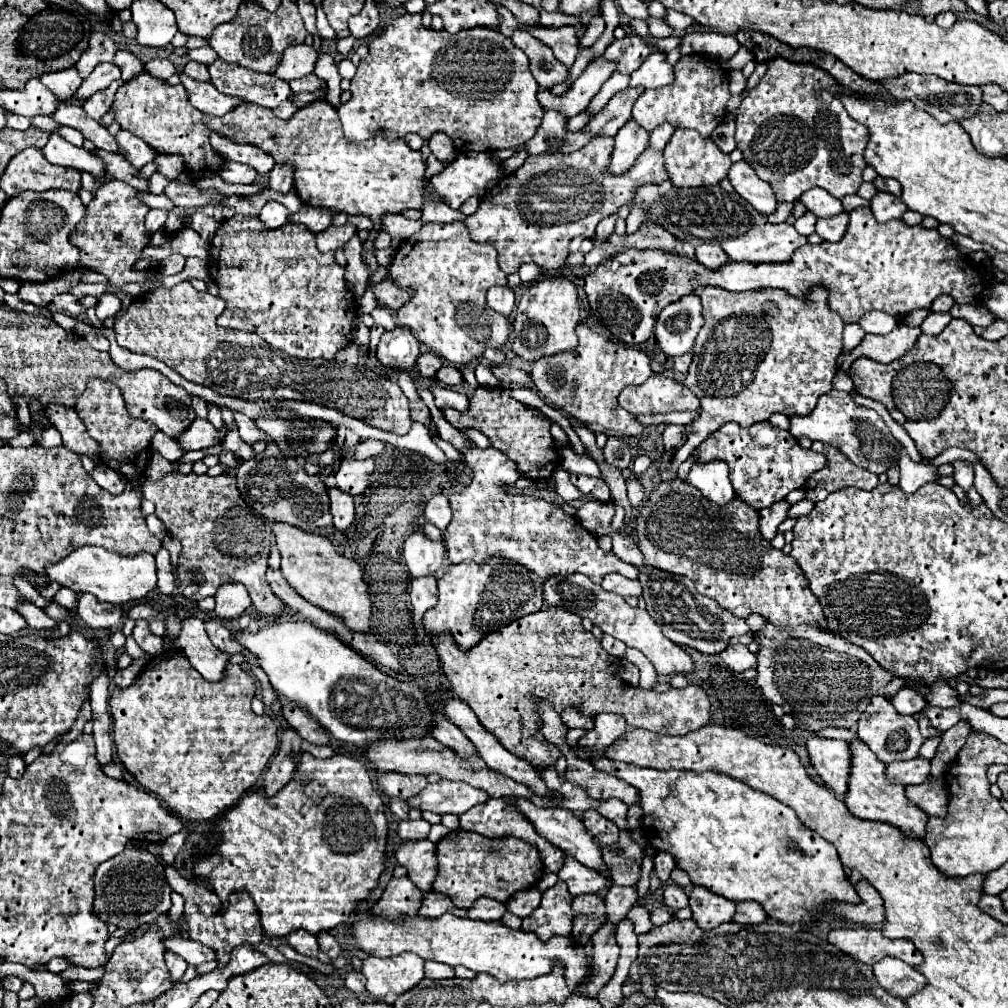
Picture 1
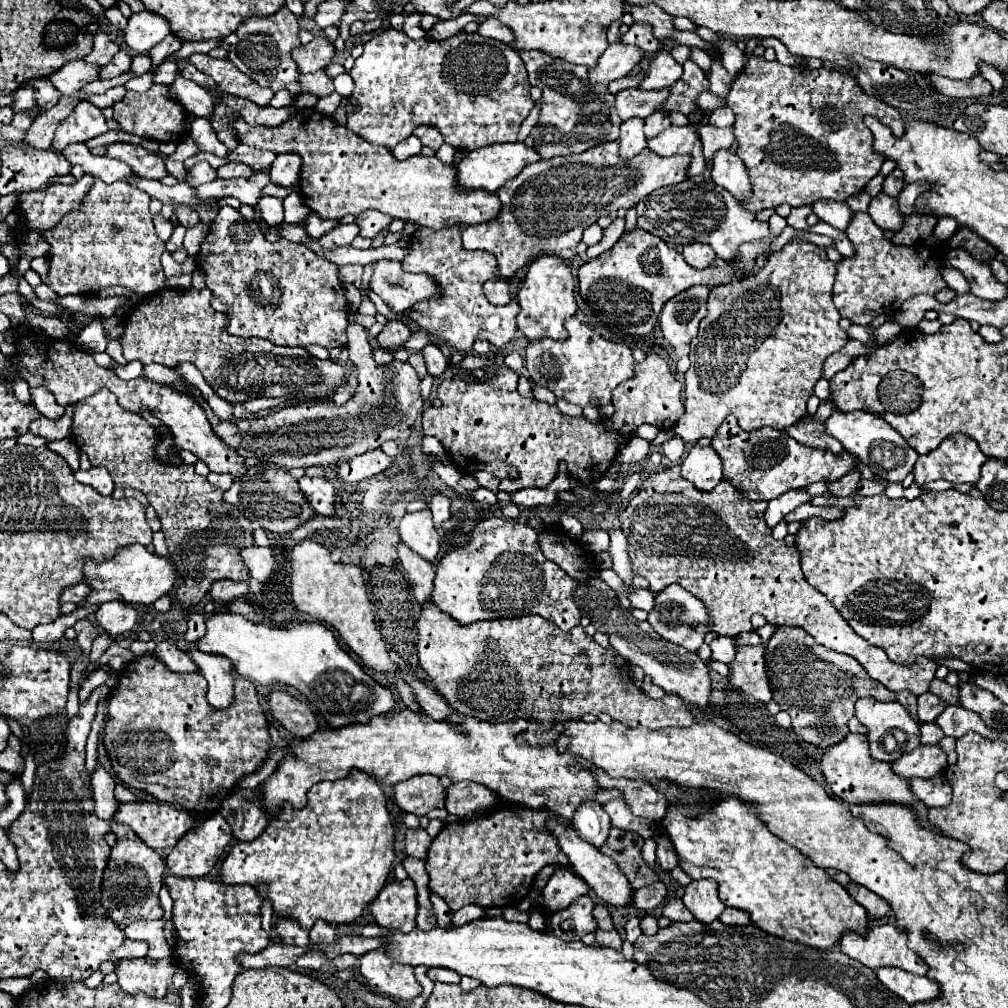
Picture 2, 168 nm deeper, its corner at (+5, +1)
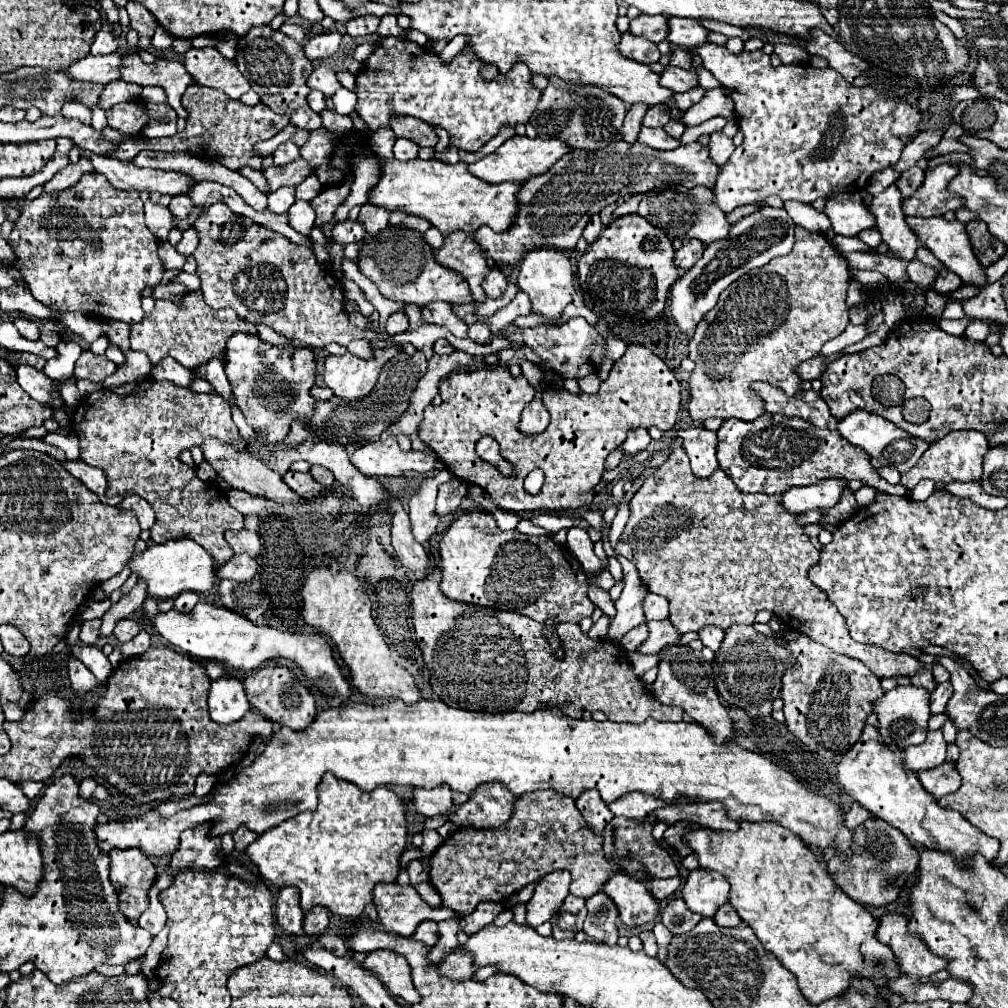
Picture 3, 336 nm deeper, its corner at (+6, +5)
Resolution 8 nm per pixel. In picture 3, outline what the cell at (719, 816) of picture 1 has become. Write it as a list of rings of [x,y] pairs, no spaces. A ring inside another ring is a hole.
[[[739,821],[737,831],[687,829],[683,841],[697,855],[701,869],[723,873],[723,877],[731,883],[729,903],[737,915],[755,931],[763,947],[775,953],[777,959],[799,979],[799,987],[811,1003],[821,1003],[847,991],[851,975],[863,975],[869,977],[877,987],[887,987],[889,979],[901,973],[895,965],[891,949],[875,939],[877,921],[863,905],[851,901],[831,881],[827,871],[821,869],[813,851],[785,827],[775,823],[755,825]]]

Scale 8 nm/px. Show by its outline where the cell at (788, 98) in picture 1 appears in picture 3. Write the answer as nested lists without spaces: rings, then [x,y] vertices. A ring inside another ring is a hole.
[[[715,43],[699,45],[697,53],[717,81],[731,91],[735,101],[735,121],[743,133],[743,143],[735,149],[729,165],[721,169],[715,183],[719,209],[725,213],[773,195],[783,201],[793,199],[813,203],[819,197],[827,199],[837,193],[861,193],[875,171],[899,161],[909,137],[917,133],[917,123],[921,119],[919,109],[903,99],[887,99],[871,87],[855,87],[831,67],[817,69],[807,63],[773,67],[769,55],[763,51],[741,51],[735,55]]]

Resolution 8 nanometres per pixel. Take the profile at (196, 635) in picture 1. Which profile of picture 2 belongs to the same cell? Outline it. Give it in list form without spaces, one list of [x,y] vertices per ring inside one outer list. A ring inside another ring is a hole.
[[[190,643],[188,651],[190,659],[200,667],[200,673],[208,681],[208,703],[216,709],[226,709],[234,701],[234,673],[232,663],[220,655],[208,655],[198,651],[194,643]]]

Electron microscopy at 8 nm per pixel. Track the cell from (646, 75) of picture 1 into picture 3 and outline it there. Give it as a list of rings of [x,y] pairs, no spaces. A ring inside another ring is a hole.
[[[667,65],[665,71],[661,73],[659,85],[667,87],[671,91],[687,91],[687,89],[697,87],[697,73],[695,73],[695,69],[693,71],[685,71],[681,67]]]

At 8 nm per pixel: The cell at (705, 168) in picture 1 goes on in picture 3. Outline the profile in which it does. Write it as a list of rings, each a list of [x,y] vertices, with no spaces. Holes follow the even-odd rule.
[[[651,127],[641,129],[639,141],[653,149],[675,149],[681,145],[681,141],[671,137],[669,133],[665,133],[665,129],[651,129]]]

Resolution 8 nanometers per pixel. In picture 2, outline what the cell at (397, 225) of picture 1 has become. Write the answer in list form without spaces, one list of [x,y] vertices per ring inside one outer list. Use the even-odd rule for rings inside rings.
[[[364,211],[356,217],[356,225],[360,227],[360,235],[366,239],[374,239],[382,229],[386,229],[392,219],[378,211]]]

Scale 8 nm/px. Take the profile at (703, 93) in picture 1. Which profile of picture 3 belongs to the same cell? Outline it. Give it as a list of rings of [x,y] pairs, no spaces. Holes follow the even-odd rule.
[[[677,47],[677,49],[673,51],[671,65],[675,65],[675,67],[683,67],[683,69],[691,71],[691,69],[693,69],[693,65],[691,65],[691,53],[685,51],[685,49],[679,49],[679,47]]]

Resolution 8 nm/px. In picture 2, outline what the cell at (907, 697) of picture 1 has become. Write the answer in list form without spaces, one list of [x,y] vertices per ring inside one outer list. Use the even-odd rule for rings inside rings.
[[[922,693],[918,695],[918,719],[920,723],[932,723],[936,717],[946,709],[946,703],[932,695],[932,693]]]

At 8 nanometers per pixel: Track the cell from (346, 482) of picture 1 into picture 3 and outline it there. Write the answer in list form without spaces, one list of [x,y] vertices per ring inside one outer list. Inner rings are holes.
[[[395,435],[379,437],[375,441],[365,443],[353,453],[351,463],[367,477],[385,477],[385,475],[391,477],[391,475],[403,475],[405,471],[415,471],[425,475],[437,471],[435,453],[427,451],[403,453],[397,445]]]

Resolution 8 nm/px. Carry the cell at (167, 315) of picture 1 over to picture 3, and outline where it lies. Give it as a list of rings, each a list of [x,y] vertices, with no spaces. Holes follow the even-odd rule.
[[[193,291],[183,297],[181,303],[175,301],[155,301],[155,309],[145,313],[143,319],[131,325],[131,349],[141,351],[149,357],[151,365],[157,365],[163,357],[171,355],[181,365],[189,367],[195,377],[199,377],[199,367],[211,359],[225,359],[225,343],[235,333],[247,333],[257,337],[257,329],[239,319],[233,309],[213,311],[205,305],[203,293]]]

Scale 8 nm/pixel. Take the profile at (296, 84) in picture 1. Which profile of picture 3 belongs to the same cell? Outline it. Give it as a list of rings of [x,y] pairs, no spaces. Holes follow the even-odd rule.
[[[317,65],[307,79],[307,85],[311,89],[319,89],[325,97],[333,97],[335,91],[341,87],[337,77],[335,77],[335,71],[329,69],[327,65]]]

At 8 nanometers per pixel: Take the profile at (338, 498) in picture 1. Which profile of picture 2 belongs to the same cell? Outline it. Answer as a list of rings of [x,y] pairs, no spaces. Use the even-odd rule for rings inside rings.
[[[304,475],[298,479],[298,485],[318,515],[334,515],[334,487],[328,479]]]

